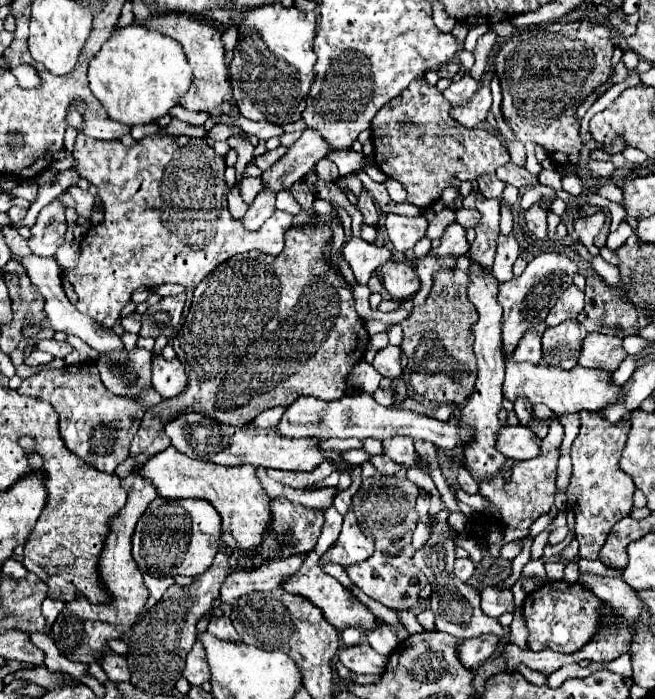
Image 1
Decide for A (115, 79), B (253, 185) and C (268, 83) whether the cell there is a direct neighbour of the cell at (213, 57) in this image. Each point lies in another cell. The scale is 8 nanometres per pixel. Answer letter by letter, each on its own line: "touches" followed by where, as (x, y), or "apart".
A: touches (182, 50)
B: apart
C: touches (231, 89)

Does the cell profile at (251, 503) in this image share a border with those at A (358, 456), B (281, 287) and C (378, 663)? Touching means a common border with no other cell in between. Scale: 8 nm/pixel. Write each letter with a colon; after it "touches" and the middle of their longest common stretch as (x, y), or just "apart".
A: apart
B: touches (152, 455)
C: apart

